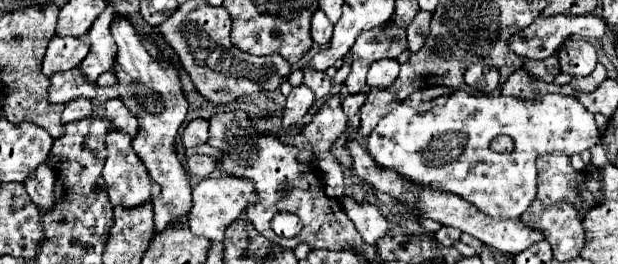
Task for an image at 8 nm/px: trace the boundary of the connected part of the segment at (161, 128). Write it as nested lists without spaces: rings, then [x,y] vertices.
[[[118,17],[112,25],[112,35],[118,45],[118,57],[114,65],[114,73],[118,77],[118,91],[120,99],[126,103],[126,107],[136,115],[140,123],[138,137],[134,139],[134,149],[140,155],[142,163],[146,165],[150,179],[160,185],[160,195],[154,197],[154,221],[156,221],[156,233],[160,233],[164,227],[168,227],[178,215],[184,215],[190,211],[190,181],[186,175],[186,169],[182,161],[176,155],[176,137],[186,121],[188,113],[188,101],[182,93],[178,71],[172,67],[164,67],[162,63],[154,61],[148,51],[144,49],[136,27],[126,19]]]

